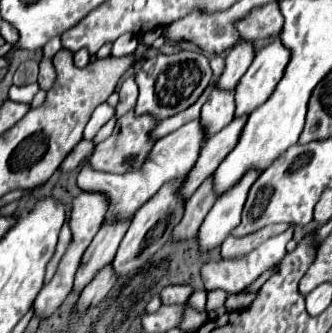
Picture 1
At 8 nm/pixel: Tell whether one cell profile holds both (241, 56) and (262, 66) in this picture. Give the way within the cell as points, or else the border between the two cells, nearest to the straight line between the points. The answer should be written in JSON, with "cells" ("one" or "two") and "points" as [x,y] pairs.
{"cells":"two","points":[[234,90],[241,77],[245,75],[247,69],[251,66],[256,52]]}

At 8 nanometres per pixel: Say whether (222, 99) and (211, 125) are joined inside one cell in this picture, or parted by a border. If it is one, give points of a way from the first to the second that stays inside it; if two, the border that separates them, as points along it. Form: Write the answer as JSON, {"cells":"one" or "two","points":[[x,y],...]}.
{"cells":"one","points":[[212,110]]}

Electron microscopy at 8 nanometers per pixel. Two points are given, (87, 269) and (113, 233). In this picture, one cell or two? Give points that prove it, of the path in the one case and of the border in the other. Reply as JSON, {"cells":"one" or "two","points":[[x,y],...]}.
{"cells":"one","points":[[100,250]]}

